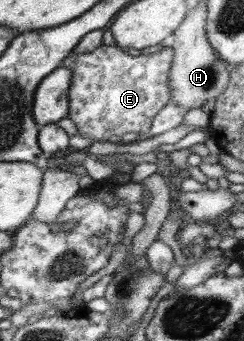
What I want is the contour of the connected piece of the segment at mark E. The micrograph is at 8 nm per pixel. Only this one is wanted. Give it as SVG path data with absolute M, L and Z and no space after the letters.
M105 44L97 48L80 55L71 53L62 63L62 66L71 69L74 75L69 89L69 119L73 120L79 133L93 138L93 141L109 141L109 138L118 138L123 133L148 132L154 117L170 101L168 79L174 60L173 47L165 46L156 53L140 55L130 55L117 46Z

